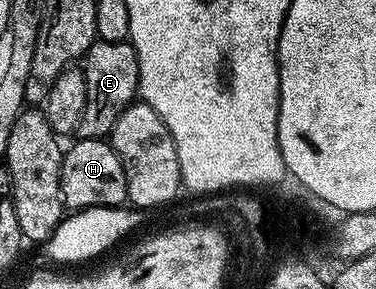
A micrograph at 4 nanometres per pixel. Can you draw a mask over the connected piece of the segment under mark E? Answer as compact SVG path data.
M95 42L89 46L83 60L86 79L86 104L75 132L77 139L105 139L111 132L119 113L138 98L139 61L132 43Z

